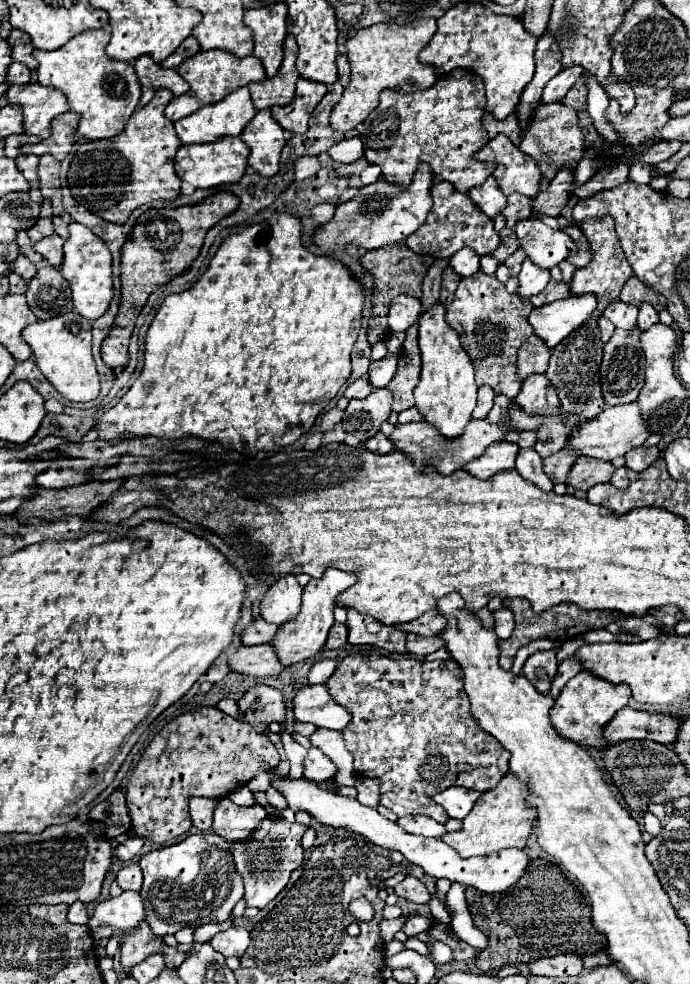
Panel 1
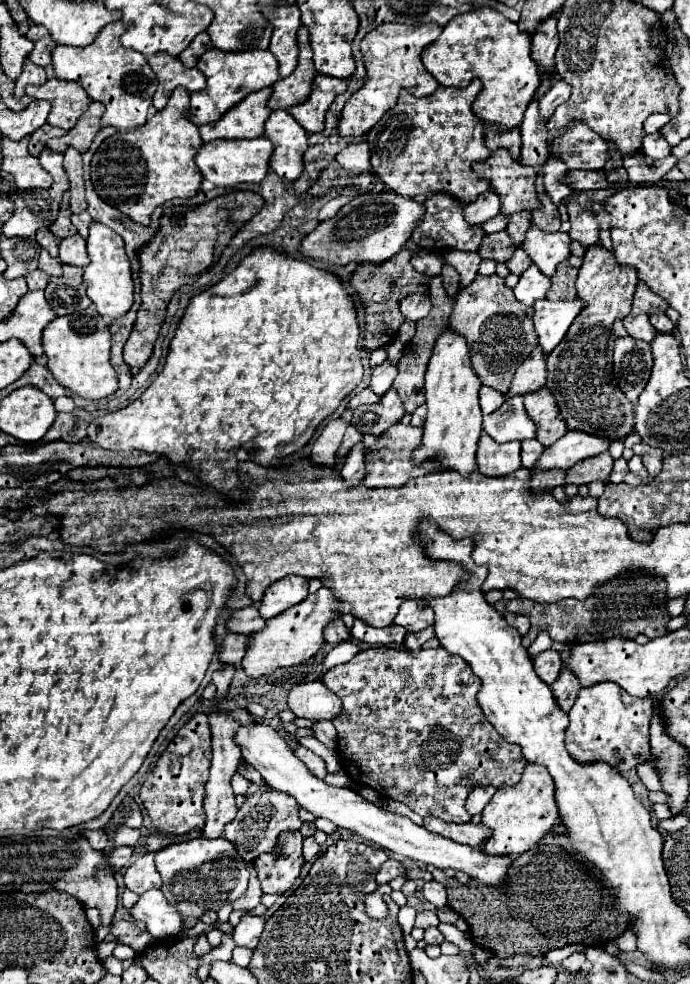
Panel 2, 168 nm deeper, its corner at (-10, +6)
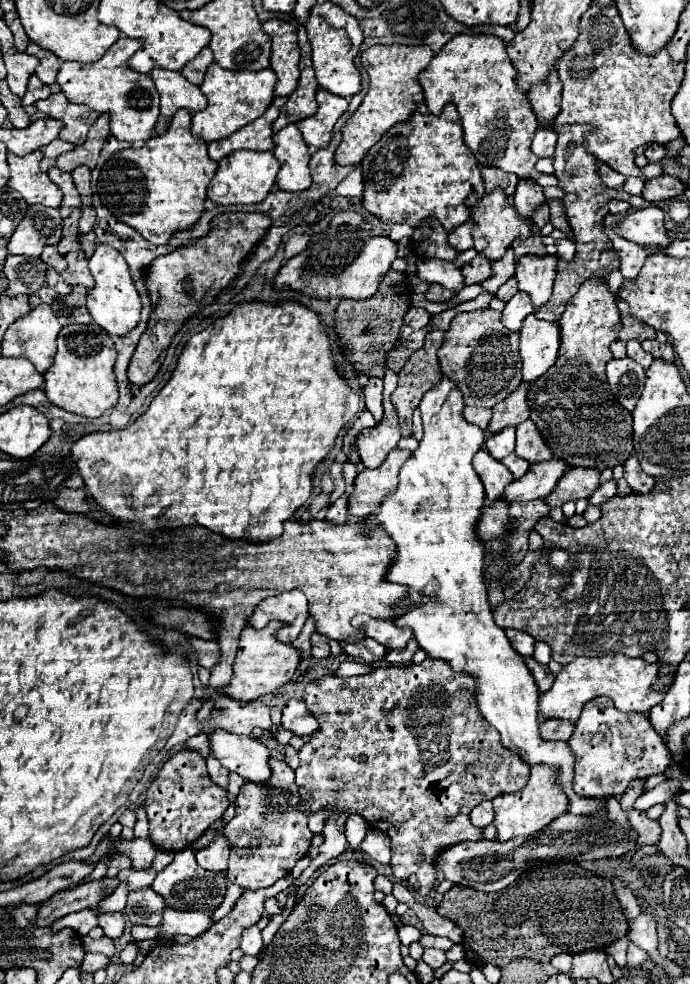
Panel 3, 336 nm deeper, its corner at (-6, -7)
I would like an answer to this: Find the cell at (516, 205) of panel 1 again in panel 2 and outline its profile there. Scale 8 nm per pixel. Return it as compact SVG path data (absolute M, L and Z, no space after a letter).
M519 211L519 215L509 217L507 231L509 231L509 235L513 237L513 241L517 245L521 245L521 241L525 239L527 229L531 227L531 215L533 215L533 211Z

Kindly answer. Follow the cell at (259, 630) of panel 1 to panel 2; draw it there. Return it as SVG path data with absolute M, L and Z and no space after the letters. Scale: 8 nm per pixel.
M247 607L239 613L235 613L227 621L227 627L229 627L229 631L235 631L235 633L253 635L255 631L261 631L265 627L265 623L267 623L267 619L263 619L255 607Z

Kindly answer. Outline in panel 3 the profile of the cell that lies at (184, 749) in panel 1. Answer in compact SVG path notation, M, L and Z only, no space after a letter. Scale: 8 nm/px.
M181 750L169 758L159 770L157 778L147 790L147 818L149 838L157 850L177 852L189 848L230 805L228 792L217 785L209 785L207 766L199 752Z

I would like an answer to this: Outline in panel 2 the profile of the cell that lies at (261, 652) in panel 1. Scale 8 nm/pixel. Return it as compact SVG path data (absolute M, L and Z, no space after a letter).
M227 633L223 639L223 649L219 653L221 663L231 663L233 667L241 665L241 659L249 647L249 635L237 635L237 633Z

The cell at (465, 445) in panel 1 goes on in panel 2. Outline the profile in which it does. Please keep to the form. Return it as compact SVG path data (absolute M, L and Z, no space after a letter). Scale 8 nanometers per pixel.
M395 423L391 425L379 439L379 443L375 443L369 449L369 457L367 457L367 475L363 479L363 483L367 487L401 487L403 483L407 483L413 477L423 477L435 469L441 469L439 459L429 459L423 463L415 463L411 461L411 453L415 453L415 449L421 445L421 435L423 435L423 427L413 427L413 425L403 425L403 423Z

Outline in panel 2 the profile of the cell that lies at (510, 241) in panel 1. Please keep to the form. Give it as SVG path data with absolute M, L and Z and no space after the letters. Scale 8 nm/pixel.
M499 231L499 233L487 235L485 243L479 247L479 255L483 255L483 259L505 263L507 259L511 259L515 249L517 247L511 243L511 235L507 235L507 231Z

